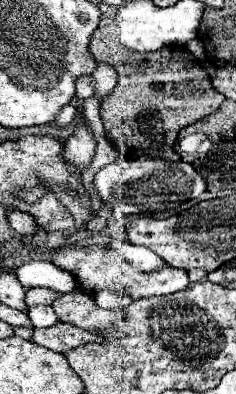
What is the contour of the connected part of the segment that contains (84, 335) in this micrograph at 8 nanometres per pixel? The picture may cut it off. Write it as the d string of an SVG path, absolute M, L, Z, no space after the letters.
M58 322L52 328L34 328L30 340L38 346L44 346L44 348L50 348L54 352L66 354L68 350L84 346L88 342L102 344L104 336L96 330L90 332L90 330L82 330L82 328L66 324L66 322Z

